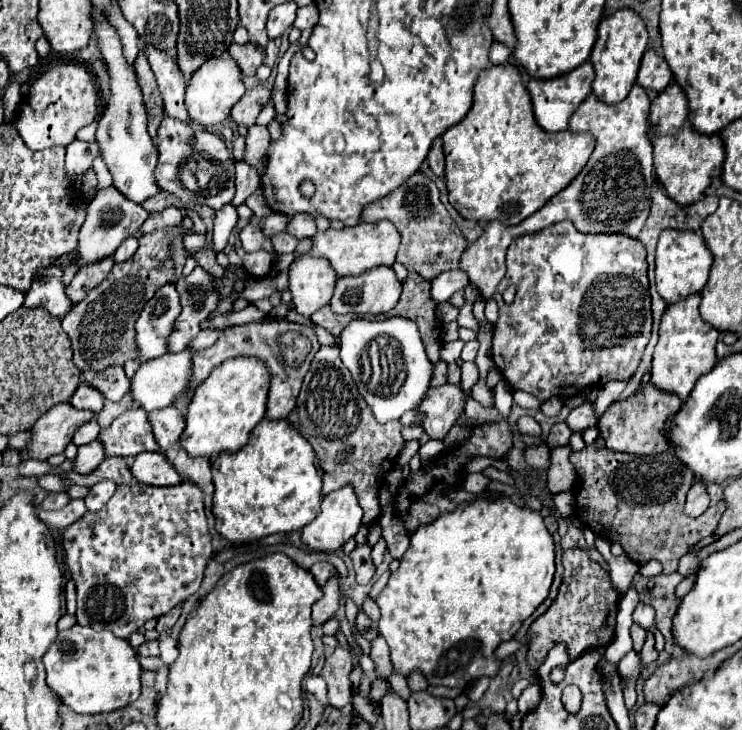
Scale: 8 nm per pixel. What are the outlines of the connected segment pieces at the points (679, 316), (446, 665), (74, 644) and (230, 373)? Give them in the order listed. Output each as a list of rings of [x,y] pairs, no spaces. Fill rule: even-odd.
[[[690,294],[684,300],[670,304],[660,320],[658,330],[658,344],[654,350],[652,360],[652,384],[660,386],[662,390],[672,390],[682,400],[688,398],[696,380],[712,370],[716,360],[716,344],[720,340],[720,330],[712,330],[708,322],[702,320],[698,314],[702,294]]]
[[[492,494],[484,498],[476,498],[472,502],[462,502],[456,506],[456,510],[438,516],[434,522],[420,526],[412,536],[410,536],[410,548],[404,552],[400,560],[400,568],[392,572],[386,588],[380,592],[376,598],[376,604],[380,606],[382,618],[378,622],[378,630],[384,636],[384,640],[390,646],[392,654],[392,664],[396,670],[400,670],[404,676],[408,676],[412,670],[420,670],[430,684],[442,684],[442,686],[454,686],[454,688],[468,688],[476,678],[480,676],[494,676],[500,668],[500,662],[494,658],[494,650],[498,648],[500,642],[512,640],[522,622],[546,600],[550,584],[554,576],[554,540],[552,534],[544,526],[544,518],[530,508],[516,506],[506,494]]]
[[[74,626],[60,632],[42,658],[46,666],[46,684],[58,698],[78,714],[114,712],[140,696],[140,662],[132,644],[116,638],[110,630],[92,630]]]
[[[240,356],[224,360],[196,388],[186,414],[186,430],[180,444],[190,456],[218,456],[220,452],[236,452],[248,442],[252,428],[264,418],[270,390],[270,372],[260,358]]]

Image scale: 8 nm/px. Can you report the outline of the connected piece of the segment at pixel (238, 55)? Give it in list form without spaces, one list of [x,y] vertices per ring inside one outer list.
[[[252,42],[242,44],[242,46],[232,44],[228,52],[238,62],[242,74],[246,74],[246,76],[254,76],[258,66],[264,62],[264,50],[260,46],[256,46],[256,44],[252,44]]]

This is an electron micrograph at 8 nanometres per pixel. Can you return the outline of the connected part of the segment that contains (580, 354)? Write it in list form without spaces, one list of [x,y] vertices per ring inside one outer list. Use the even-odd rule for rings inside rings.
[[[564,220],[558,222],[554,226],[548,226],[536,234],[528,234],[528,236],[520,236],[512,242],[512,246],[508,248],[508,256],[506,256],[506,276],[502,278],[502,282],[498,284],[498,290],[494,294],[494,300],[498,302],[500,308],[500,318],[494,324],[494,334],[492,334],[492,358],[494,364],[498,366],[498,370],[502,372],[502,376],[506,378],[506,382],[514,388],[514,390],[524,390],[528,394],[532,394],[534,398],[538,398],[540,402],[546,402],[552,396],[574,396],[576,392],[580,392],[586,386],[594,386],[594,384],[606,384],[612,380],[628,380],[632,378],[632,374],[636,372],[644,348],[650,340],[650,332],[652,332],[652,312],[650,312],[650,292],[648,292],[648,276],[646,276],[646,248],[644,244],[640,244],[640,240],[630,238],[626,234],[584,234],[580,232],[572,222]],[[506,286],[514,286],[516,288],[516,298],[512,304],[506,304],[502,300],[502,292],[506,290]]]

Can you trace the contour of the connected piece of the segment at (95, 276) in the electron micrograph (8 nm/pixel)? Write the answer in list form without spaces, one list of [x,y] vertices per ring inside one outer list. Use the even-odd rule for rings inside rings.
[[[108,256],[108,258],[102,258],[94,264],[84,266],[82,270],[78,270],[74,280],[68,286],[68,296],[74,300],[74,304],[80,302],[80,298],[86,298],[86,294],[108,276],[112,266],[114,266],[114,258]]]

